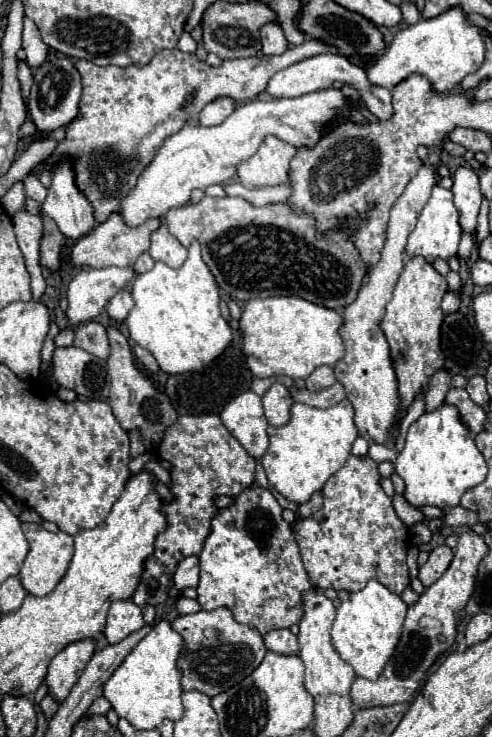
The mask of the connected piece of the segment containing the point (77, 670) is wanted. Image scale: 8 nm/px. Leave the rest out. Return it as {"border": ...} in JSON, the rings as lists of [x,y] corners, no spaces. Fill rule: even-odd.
{"border":[[[84,639],[84,641],[70,643],[50,661],[48,675],[46,675],[46,687],[48,687],[48,693],[58,703],[62,703],[68,697],[70,689],[80,679],[92,655],[94,655],[94,643],[92,639]]]}

